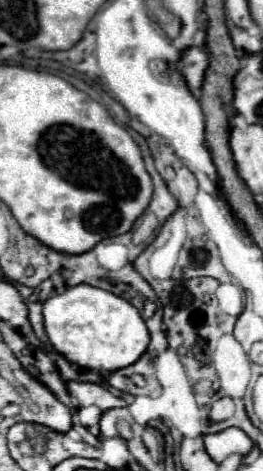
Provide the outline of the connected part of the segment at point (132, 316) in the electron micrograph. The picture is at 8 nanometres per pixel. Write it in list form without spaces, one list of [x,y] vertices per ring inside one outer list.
[[[86,283],[68,287],[64,293],[44,301],[44,329],[60,355],[86,369],[116,371],[128,367],[138,361],[150,343],[148,329],[138,309],[126,299]]]

